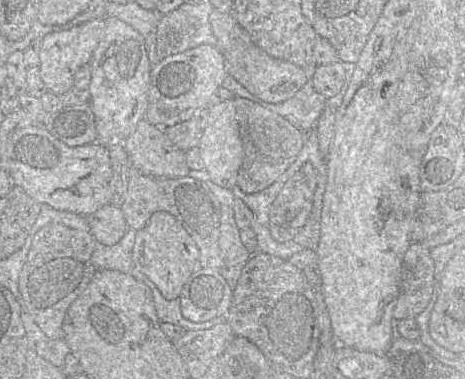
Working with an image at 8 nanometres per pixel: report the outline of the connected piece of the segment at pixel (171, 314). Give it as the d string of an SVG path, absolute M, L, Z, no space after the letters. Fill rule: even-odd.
M133 261L130 274L151 290L156 312L162 323L171 323L182 327L186 331L201 331L208 330L218 323L227 320L225 316L224 318L216 318L203 323L191 322L183 316L180 300L166 300L156 285L146 275L134 268Z

